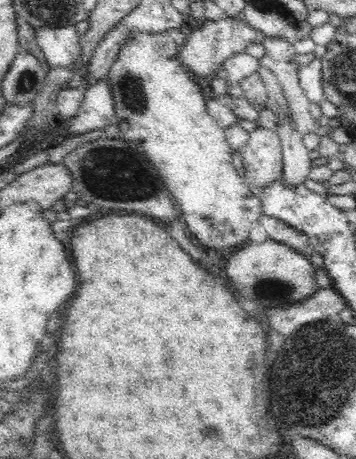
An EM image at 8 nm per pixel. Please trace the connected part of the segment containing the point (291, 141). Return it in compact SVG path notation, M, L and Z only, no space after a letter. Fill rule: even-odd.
M278 115L276 133L281 141L283 153L283 178L287 186L300 186L309 176L310 152L303 144L303 134L286 116Z

